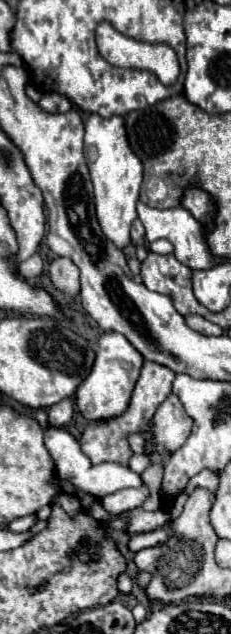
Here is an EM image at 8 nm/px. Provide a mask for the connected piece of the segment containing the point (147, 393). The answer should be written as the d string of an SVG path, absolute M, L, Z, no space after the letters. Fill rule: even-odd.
M144 362L128 410L126 410L124 414L120 414L118 418L110 418L110 420L102 420L102 422L90 424L90 426L82 432L82 438L80 438L82 452L84 452L94 464L98 464L98 462L108 462L108 460L110 460L110 462L128 464L128 458L132 456L132 452L130 452L130 448L128 448L126 436L132 434L132 432L144 432L144 430L146 430L148 420L154 416L156 408L158 408L158 406L166 400L166 396L170 394L174 376L176 376L176 374L174 374L168 366L162 366L162 364L156 364L156 362Z

